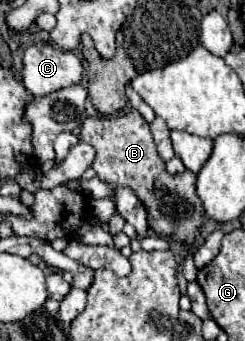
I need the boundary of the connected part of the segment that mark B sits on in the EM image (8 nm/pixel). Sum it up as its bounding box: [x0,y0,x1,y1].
[79,109,203,243]

